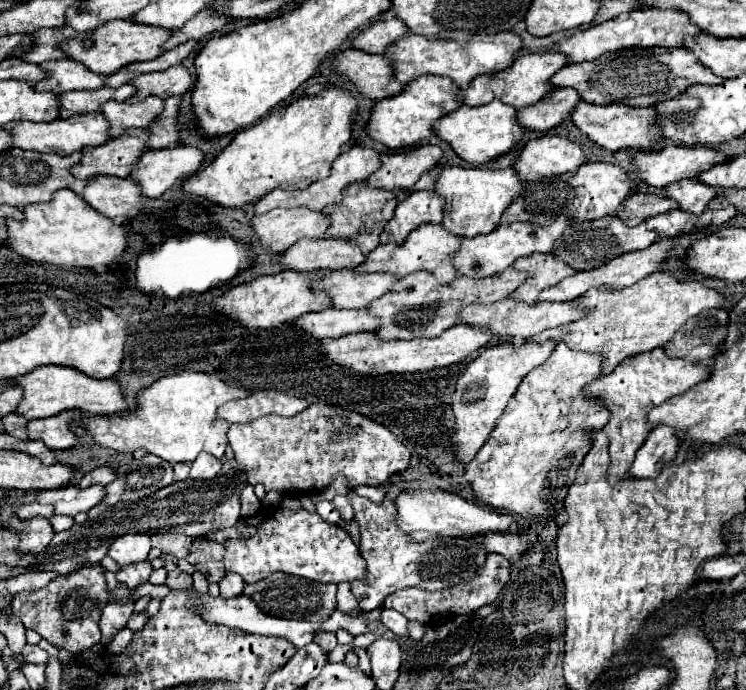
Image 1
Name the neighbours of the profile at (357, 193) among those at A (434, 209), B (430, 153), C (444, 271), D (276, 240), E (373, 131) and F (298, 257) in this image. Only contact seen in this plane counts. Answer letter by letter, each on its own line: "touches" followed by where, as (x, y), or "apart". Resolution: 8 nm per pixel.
A: touches (389, 219)
B: touches (383, 188)
C: touches (374, 248)
D: touches (329, 223)
E: apart
F: touches (347, 239)

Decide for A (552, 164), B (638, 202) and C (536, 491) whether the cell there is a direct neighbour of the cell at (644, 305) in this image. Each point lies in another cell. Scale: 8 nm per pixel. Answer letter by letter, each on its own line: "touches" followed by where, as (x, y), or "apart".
A: apart
B: apart
C: touches (585, 352)

